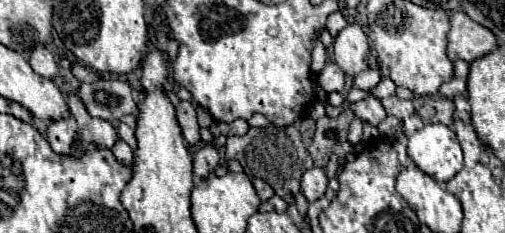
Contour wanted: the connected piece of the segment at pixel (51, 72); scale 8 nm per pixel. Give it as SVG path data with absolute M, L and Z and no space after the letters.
M44 45L34 47L34 51L30 55L30 67L46 79L54 79L58 73L58 63L56 63L54 55Z

